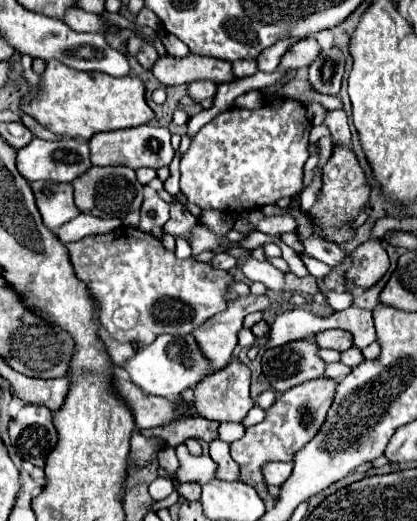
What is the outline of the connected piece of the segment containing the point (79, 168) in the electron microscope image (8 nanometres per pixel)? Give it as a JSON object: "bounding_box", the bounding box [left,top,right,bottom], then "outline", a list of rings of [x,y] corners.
{"bounding_box":[16,138,92,182],"outline":[[[34,138],[28,146],[18,150],[18,158],[16,158],[16,166],[18,172],[28,180],[52,180],[52,182],[72,182],[74,178],[82,176],[92,164],[90,164],[90,148],[84,142],[78,140],[70,140],[70,138],[62,138],[58,142],[48,142],[48,140],[40,140]]]}

